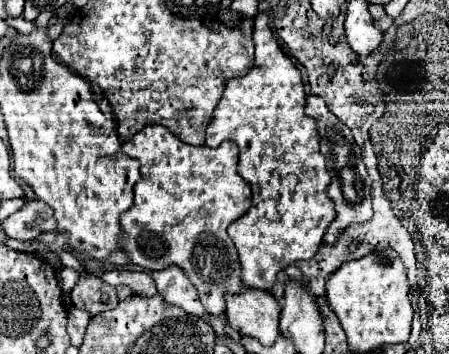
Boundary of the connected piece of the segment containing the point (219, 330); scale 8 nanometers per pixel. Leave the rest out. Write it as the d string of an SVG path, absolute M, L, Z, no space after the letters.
M168 268L168 270L158 270L158 272L152 272L152 278L156 282L156 288L158 292L162 294L162 298L168 302L168 304L174 304L174 306L180 306L184 308L188 314L194 314L198 318L204 318L213 327L218 336L226 334L224 332L224 323L221 319L214 317L208 318L204 306L200 304L198 296L196 296L196 288L194 284L188 280L186 272L182 272L180 268Z

